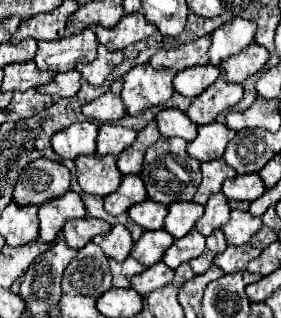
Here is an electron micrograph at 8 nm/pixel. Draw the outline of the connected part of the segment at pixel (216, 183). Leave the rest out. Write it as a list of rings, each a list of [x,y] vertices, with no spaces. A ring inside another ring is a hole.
[[[222,158],[218,160],[210,160],[202,164],[202,182],[194,194],[194,202],[196,204],[206,204],[208,196],[214,192],[220,192],[222,182],[226,178],[234,178],[236,170],[230,168]]]

